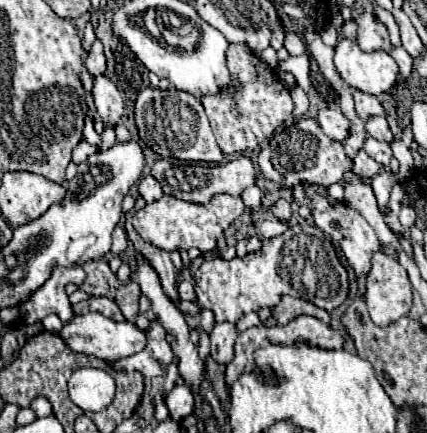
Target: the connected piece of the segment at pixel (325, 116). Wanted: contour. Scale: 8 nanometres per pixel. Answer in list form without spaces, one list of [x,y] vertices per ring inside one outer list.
[[[321,109],[317,121],[323,127],[325,135],[335,141],[345,141],[351,133],[351,123],[347,121],[347,117],[343,117],[341,109]]]

